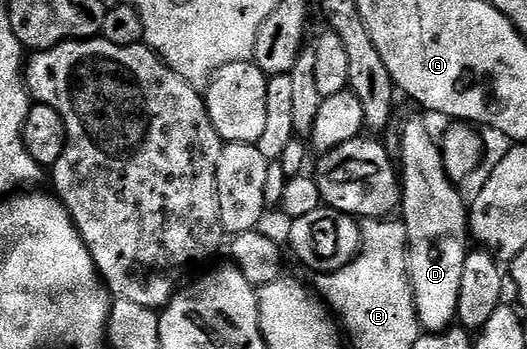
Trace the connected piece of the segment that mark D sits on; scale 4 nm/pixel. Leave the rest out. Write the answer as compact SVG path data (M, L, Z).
M410 120L400 129L400 187L402 203L400 219L406 225L408 234L408 272L410 288L414 292L414 305L418 315L418 323L423 333L445 332L458 319L458 303L460 302L460 278L464 275L464 262L468 251L470 236L470 218L467 201L462 201L458 193L459 185L450 179L442 161L442 150L436 136L426 129L422 120Z

